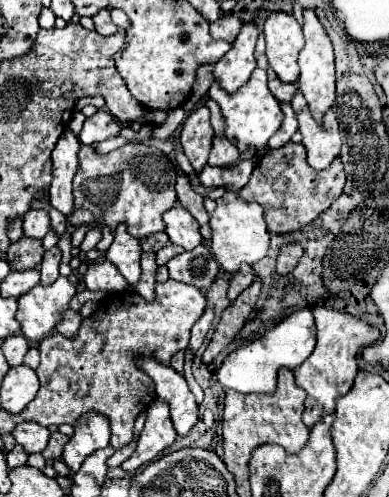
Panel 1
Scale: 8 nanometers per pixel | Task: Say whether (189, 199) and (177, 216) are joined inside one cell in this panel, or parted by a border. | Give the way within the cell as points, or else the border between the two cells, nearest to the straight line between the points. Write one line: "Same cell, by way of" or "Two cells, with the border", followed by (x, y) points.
Two cells, with the border (180, 205), (186, 211), (189, 211), (190, 215), (199, 223), (203, 244)

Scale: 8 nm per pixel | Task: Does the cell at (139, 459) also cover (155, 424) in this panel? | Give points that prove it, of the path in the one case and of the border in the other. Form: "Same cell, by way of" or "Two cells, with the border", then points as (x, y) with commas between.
Same cell, by way of (157, 445)

